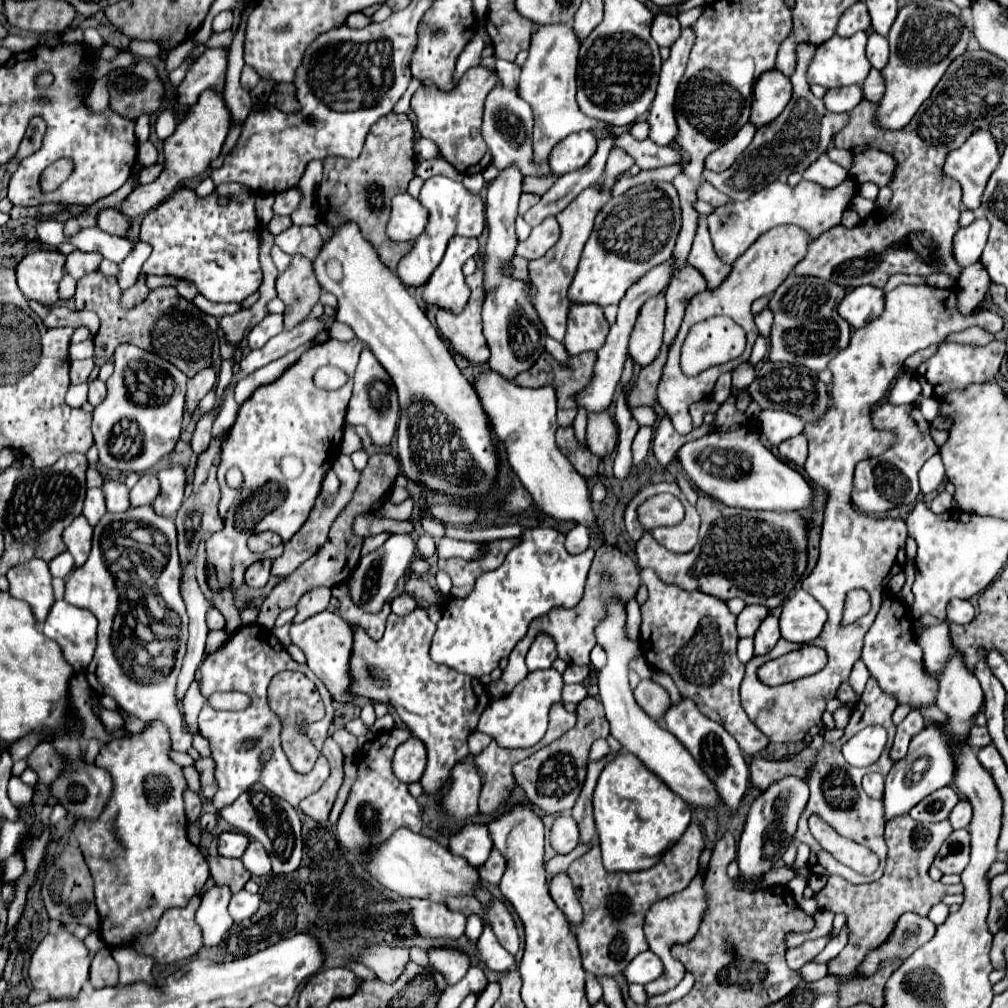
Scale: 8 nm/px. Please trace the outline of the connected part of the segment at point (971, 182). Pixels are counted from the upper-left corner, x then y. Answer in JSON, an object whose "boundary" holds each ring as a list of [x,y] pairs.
{"boundary":[[[977,130],[961,148],[949,152],[943,170],[961,184],[967,210],[979,208],[985,184],[997,164],[999,152],[989,130]]]}

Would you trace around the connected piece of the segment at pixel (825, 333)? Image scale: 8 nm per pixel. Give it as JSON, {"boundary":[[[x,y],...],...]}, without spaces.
{"boundary":[[[789,274],[789,278],[773,292],[769,302],[775,314],[769,336],[769,360],[803,364],[813,372],[825,370],[829,360],[833,360],[839,350],[847,348],[851,338],[847,320],[843,320],[837,312],[837,304],[839,300],[843,300],[843,296],[845,288],[841,288],[839,284],[821,278]]]}

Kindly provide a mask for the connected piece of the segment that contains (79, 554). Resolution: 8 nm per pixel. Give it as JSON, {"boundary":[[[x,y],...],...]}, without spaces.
{"boundary":[[[79,516],[73,520],[73,524],[63,532],[63,542],[67,544],[67,550],[75,558],[75,566],[83,566],[89,552],[91,552],[91,536],[93,526],[85,520],[85,516]]]}

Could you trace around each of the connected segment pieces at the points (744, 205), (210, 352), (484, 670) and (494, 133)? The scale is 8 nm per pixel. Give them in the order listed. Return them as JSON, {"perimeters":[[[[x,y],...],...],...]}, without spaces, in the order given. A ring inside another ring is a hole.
{"perimeters":[[[[851,176],[835,188],[823,188],[807,180],[801,180],[795,188],[791,188],[785,182],[775,180],[773,184],[759,190],[745,202],[715,208],[715,212],[709,216],[709,232],[715,252],[725,264],[733,264],[733,260],[739,258],[761,234],[783,224],[795,224],[803,228],[811,240],[817,240],[827,228],[841,224],[841,216],[849,208],[849,202],[855,196],[855,192],[857,182],[851,180]]],[[[99,270],[77,282],[77,292],[75,292],[77,310],[91,310],[101,320],[99,332],[93,338],[97,358],[111,360],[113,350],[121,342],[131,342],[143,350],[155,352],[161,358],[169,360],[187,376],[203,368],[221,366],[217,318],[201,312],[193,302],[181,298],[175,286],[161,286],[151,290],[147,300],[143,300],[143,304],[137,304],[133,310],[121,308],[119,304],[121,294],[123,290],[119,288],[117,280],[113,276],[105,276]]],[[[543,526],[527,528],[521,534],[521,544],[507,554],[497,570],[481,574],[465,600],[451,598],[445,602],[445,614],[433,636],[431,658],[437,664],[447,664],[473,678],[491,674],[499,666],[499,660],[509,656],[515,644],[525,636],[533,618],[555,606],[573,608],[581,600],[591,560],[593,548],[571,556],[565,550],[565,534],[559,530]],[[545,552],[553,556],[551,564],[541,562],[541,554]]],[[[497,60],[495,66],[499,78],[501,78],[501,86],[495,88],[489,96],[487,96],[487,104],[485,104],[485,114],[483,114],[483,138],[493,154],[493,166],[497,170],[515,166],[521,170],[523,176],[551,176],[551,166],[549,162],[539,164],[539,168],[535,168],[535,164],[531,164],[531,136],[533,136],[533,114],[531,108],[525,100],[521,100],[515,92],[517,92],[517,82],[519,82],[519,74],[521,68],[515,62],[507,62],[507,60]]]]}

